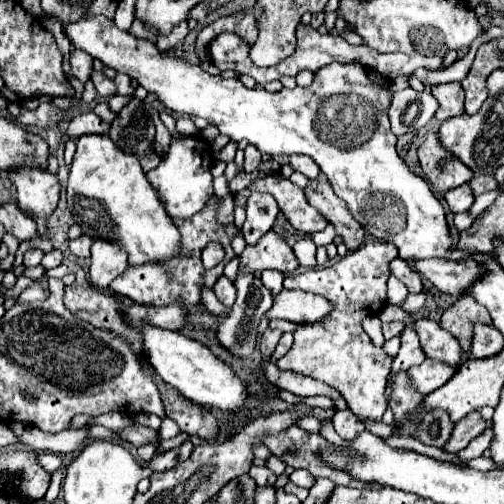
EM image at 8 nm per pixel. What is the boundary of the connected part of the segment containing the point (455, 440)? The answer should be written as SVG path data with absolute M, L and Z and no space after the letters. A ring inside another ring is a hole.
M474 411L470 415L466 415L460 423L454 425L452 433L450 433L450 439L446 441L444 445L444 451L446 453L458 453L460 449L464 449L474 437L478 437L486 427L490 427L486 421L482 421L480 413Z

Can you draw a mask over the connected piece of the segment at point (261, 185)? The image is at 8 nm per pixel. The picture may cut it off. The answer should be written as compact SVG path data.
M272 173L264 179L256 179L248 189L236 193L236 203L246 205L246 199L252 191L262 191L262 193L272 193L274 199L280 205L280 211L288 217L288 221L294 225L294 229L310 235L316 231L322 231L328 221L314 209L304 195L304 189L296 187L290 179L282 177L282 173Z

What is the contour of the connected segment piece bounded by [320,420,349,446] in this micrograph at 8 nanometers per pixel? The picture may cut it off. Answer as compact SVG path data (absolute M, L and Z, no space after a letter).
M323 420L320 435L335 446L346 446L349 441L343 440L333 428L331 420Z

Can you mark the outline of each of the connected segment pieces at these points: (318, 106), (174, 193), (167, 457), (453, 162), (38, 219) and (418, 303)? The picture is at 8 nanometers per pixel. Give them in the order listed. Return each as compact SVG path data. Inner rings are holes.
M82 17L76 23L64 27L66 37L74 43L76 49L86 51L88 55L100 59L106 67L114 67L122 73L128 73L136 79L144 89L156 93L158 99L172 111L190 117L204 117L214 123L222 135L230 137L230 141L246 139L250 145L256 145L262 153L270 157L280 155L308 155L312 157L322 173L332 183L332 189L338 197L342 197L358 223L378 241L394 243L400 251L398 257L422 259L422 255L434 255L444 259L462 259L468 253L456 251L452 239L448 235L448 223L444 217L444 207L438 203L428 183L414 175L406 163L396 153L396 135L390 131L388 121L388 105L390 91L372 83L362 65L328 65L326 69L318 69L314 73L314 81L310 87L294 87L280 89L276 93L268 93L264 87L248 89L238 79L220 79L202 71L198 65L192 65L184 59L160 53L156 45L148 39L138 39L128 31L122 31L108 17Z
M172 137L170 147L166 151L166 159L160 161L160 165L150 171L146 177L148 181L158 189L162 201L166 203L166 209L172 217L188 219L194 213L198 213L206 201L212 197L212 155L210 147L200 137Z
M186 439L180 447L174 447L174 449L168 449L168 451L156 451L154 457L148 462L148 466L152 471L166 471L173 468L176 463L188 459L190 453L192 453L192 449L194 449L192 441Z
M434 133L428 135L428 139L420 145L420 165L428 183L438 193L446 193L472 179L472 171L452 153L448 153L438 143L438 137Z
M18 169L10 171L8 177L18 189L18 207L34 219L38 237L48 239L48 217L54 213L60 199L58 177L40 169Z
M422 291L422 293L418 294L409 293L406 301L402 303L402 311L404 311L404 313L418 313L418 311L424 307L428 295L430 295L428 291Z

